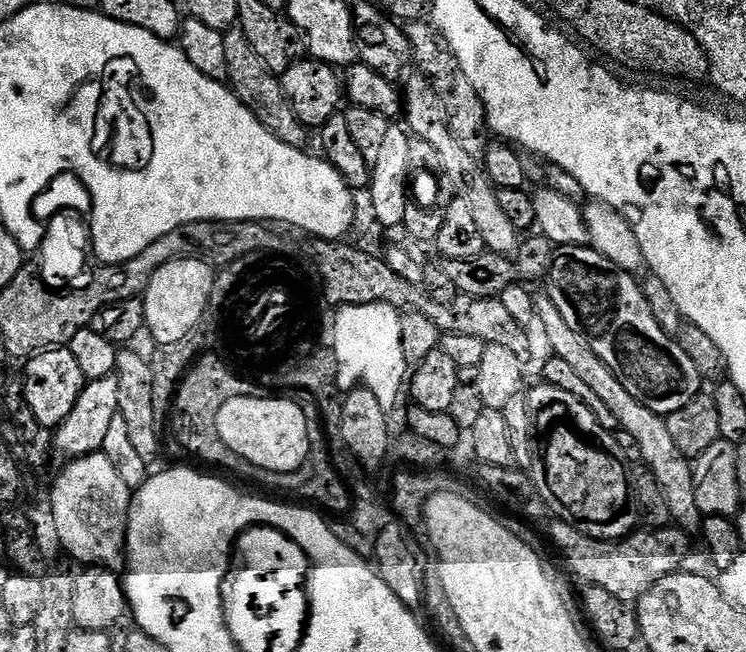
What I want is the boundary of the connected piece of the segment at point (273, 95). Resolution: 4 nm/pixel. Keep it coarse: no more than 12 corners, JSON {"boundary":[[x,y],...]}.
{"boundary":[[239,26],[224,33],[227,83],[291,148],[309,129]]}

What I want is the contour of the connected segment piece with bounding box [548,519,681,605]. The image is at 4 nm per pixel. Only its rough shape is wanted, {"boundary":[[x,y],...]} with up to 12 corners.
{"boundary":[[561,520],[548,532],[585,585],[635,605],[681,567],[659,531],[595,540]]}

